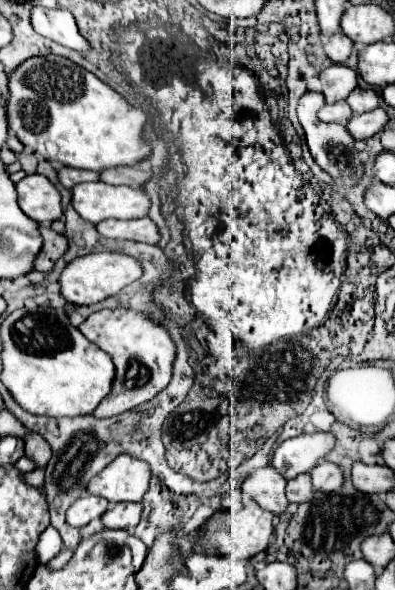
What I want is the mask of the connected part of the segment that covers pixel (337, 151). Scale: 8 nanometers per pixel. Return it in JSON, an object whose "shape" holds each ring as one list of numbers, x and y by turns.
{"shape":[[306,91,300,99,298,99,298,121,306,133,306,143,308,143,308,149,314,157,314,161,326,171,330,173,334,179,340,179,344,181,346,185,354,185,362,171,364,171,364,165,362,161,358,159,358,149,354,147,354,139,350,137,350,133,346,131,344,125,338,125,338,123,324,123,316,117,318,109,324,105,324,97,322,93,314,93,314,91]]}

